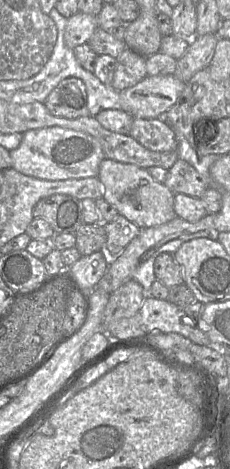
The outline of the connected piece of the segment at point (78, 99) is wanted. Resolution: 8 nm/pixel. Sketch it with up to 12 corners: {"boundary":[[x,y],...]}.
{"boundary":[[63,79],[43,102],[50,114],[91,116],[84,83]]}

